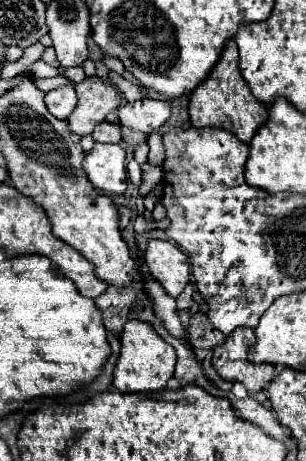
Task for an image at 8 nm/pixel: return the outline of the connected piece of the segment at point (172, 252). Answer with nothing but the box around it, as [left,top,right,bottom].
[143,239,189,297]

